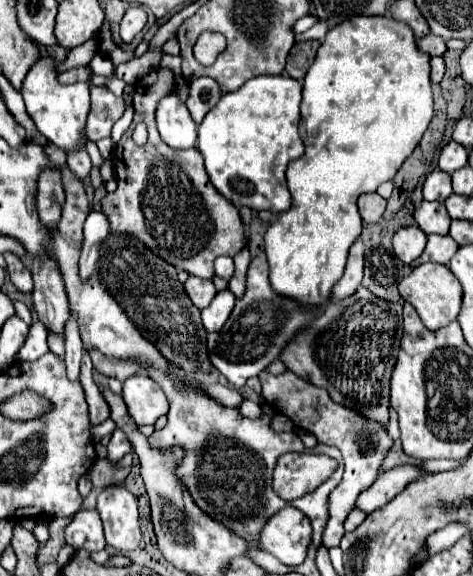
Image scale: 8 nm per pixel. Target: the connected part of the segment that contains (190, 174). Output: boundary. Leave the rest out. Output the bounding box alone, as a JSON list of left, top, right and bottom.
[101,67,247,279]

